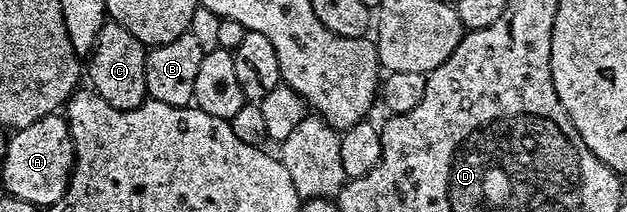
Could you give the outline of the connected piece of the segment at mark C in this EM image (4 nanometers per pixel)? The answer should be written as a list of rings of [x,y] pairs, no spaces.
[[[108,19],[101,26],[97,42],[91,49],[85,64],[86,79],[87,76],[91,79],[90,87],[101,98],[105,98],[109,106],[117,110],[133,110],[141,106],[144,100],[148,99],[145,86],[145,58],[148,51],[148,45],[133,38],[133,34],[125,30],[125,26],[121,26],[113,19]]]

